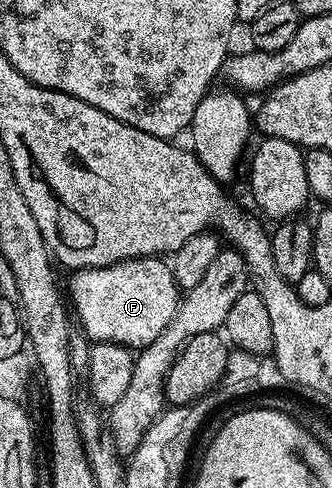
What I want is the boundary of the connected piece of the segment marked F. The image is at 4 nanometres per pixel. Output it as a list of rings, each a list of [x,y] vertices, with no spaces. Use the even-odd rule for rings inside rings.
[[[158,256],[129,258],[104,268],[75,270],[69,275],[68,298],[77,325],[91,343],[115,342],[121,346],[141,348],[152,344],[152,340],[168,328],[168,320],[172,320],[178,311],[180,291],[173,269],[162,262],[165,261]]]

